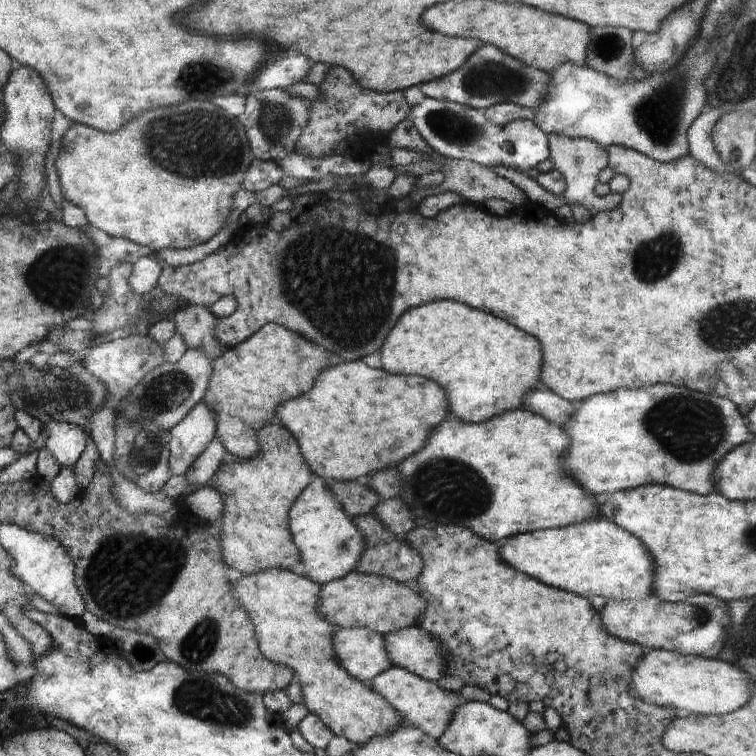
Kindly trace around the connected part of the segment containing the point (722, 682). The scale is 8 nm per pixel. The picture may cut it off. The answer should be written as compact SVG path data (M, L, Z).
M647 649L635 668L631 690L640 700L661 707L672 707L679 716L728 714L746 706L752 698L749 676L738 666L726 661L683 655L664 649Z

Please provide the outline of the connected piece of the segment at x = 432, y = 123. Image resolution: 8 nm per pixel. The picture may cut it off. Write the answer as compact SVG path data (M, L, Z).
M425 97L422 104L411 107L408 119L414 123L430 149L449 159L474 161L492 170L494 166L508 166L518 172L528 172L550 160L547 134L535 121L518 119L497 125L481 109L430 97Z

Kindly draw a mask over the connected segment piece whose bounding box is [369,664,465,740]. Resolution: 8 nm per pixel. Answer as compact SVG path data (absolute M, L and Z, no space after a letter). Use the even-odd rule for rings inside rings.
M395 666L380 673L378 677L370 682L378 694L385 699L402 715L405 724L423 730L432 738L438 740L450 728L454 720L456 709L465 702L460 692L447 691L438 685L437 682L429 681L404 667Z

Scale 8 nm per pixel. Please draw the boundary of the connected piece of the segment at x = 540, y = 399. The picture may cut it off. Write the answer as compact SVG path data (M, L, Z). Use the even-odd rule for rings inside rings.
M544 386L534 389L527 394L527 401L523 402L524 408L539 414L548 422L562 427L565 422L575 413L576 403L562 398L555 392L548 390Z

